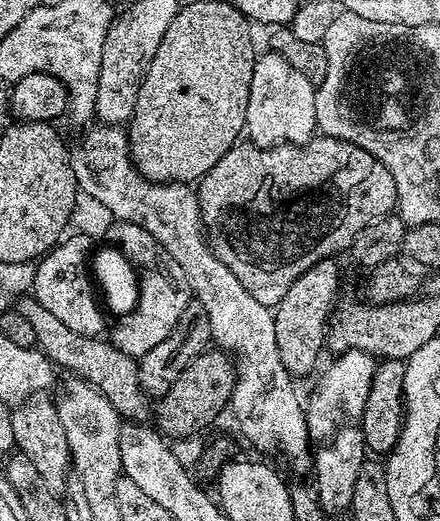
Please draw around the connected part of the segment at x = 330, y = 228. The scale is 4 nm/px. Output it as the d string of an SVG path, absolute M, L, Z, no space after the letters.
M314 135L304 143L286 143L268 147L252 143L232 145L227 151L227 155L223 155L223 159L219 159L219 163L215 163L215 167L211 167L211 171L207 171L204 177L196 182L195 192L201 212L201 223L208 243L213 248L213 254L223 263L227 263L227 267L231 267L235 279L239 279L239 283L243 283L243 287L247 287L247 291L251 291L251 295L255 295L255 299L259 299L259 303L270 307L277 306L283 299L283 295L286 295L290 290L291 285L309 268L321 260L338 255L337 253L343 252L344 249L346 252L352 246L355 235L359 235L359 231L363 231L363 227L367 227L367 223L390 216L394 212L397 201L395 179L391 175L391 171L387 171L387 167L382 161L375 159L370 153L363 151L363 147L359 147L355 143L324 135Z

